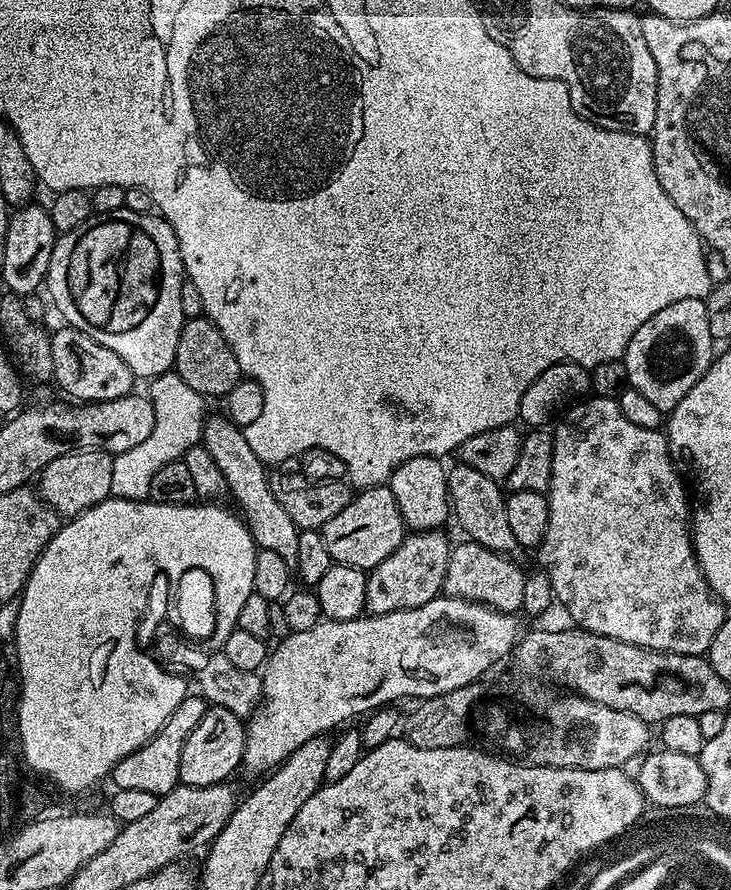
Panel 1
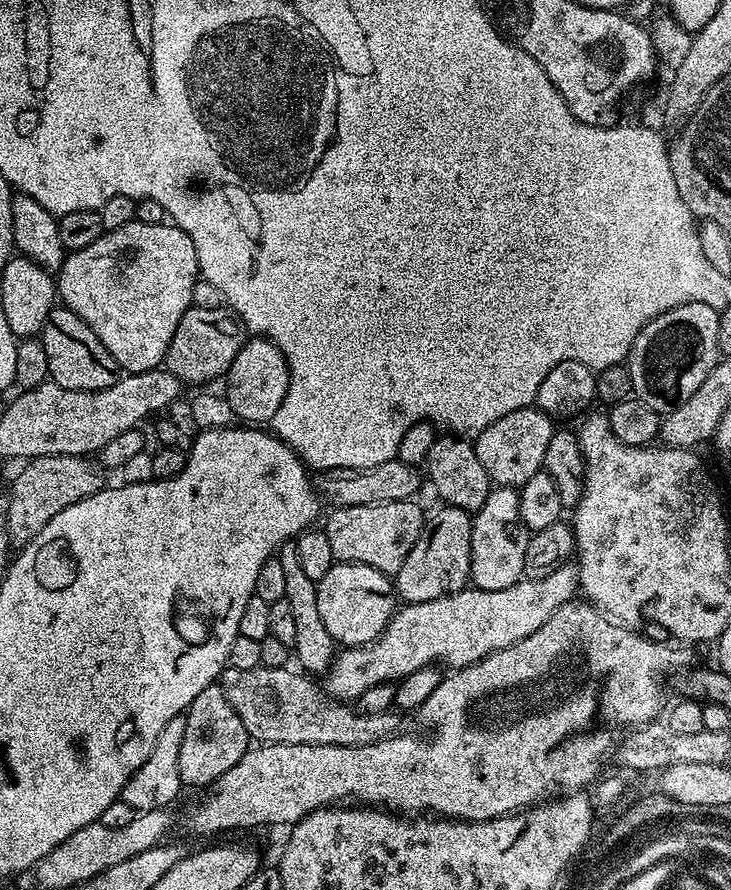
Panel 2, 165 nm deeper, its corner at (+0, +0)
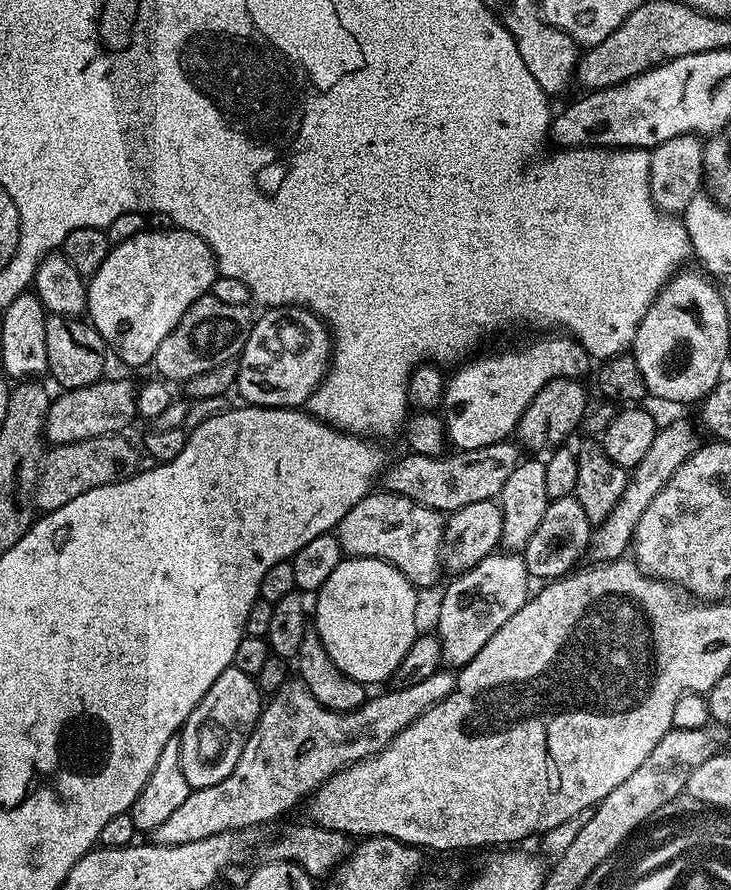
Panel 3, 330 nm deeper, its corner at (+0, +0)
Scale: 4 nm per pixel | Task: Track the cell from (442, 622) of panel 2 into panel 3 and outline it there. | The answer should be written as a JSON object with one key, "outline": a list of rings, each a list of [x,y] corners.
{"outline":[[[672,420],[665,428],[663,425],[657,431],[650,451],[644,455],[642,462],[638,462],[636,468],[631,469],[622,498],[592,533],[587,555],[592,556],[593,561],[618,560],[629,551],[638,522],[642,522],[642,514],[646,514],[646,506],[654,502],[654,494],[663,490],[666,482],[670,482],[674,470],[678,470],[678,466],[682,466],[682,462],[686,462],[686,458],[693,456],[696,449],[700,447],[702,440],[701,437],[696,437],[697,425],[693,424],[688,420]]]}

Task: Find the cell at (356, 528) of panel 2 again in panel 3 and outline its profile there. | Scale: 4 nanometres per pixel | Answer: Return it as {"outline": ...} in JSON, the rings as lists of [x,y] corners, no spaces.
{"outline":[[[373,490],[350,509],[334,529],[345,557],[384,560],[399,570],[417,589],[428,588],[442,573],[440,547],[444,541],[445,517],[397,492]]]}

